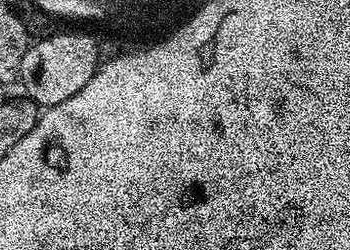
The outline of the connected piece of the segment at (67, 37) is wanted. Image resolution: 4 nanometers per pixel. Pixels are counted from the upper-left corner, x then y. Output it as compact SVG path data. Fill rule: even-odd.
M57 33L54 37L34 40L27 55L23 55L20 84L25 84L24 96L29 97L38 107L48 107L71 99L75 91L83 91L89 80L97 75L98 42L85 33Z

